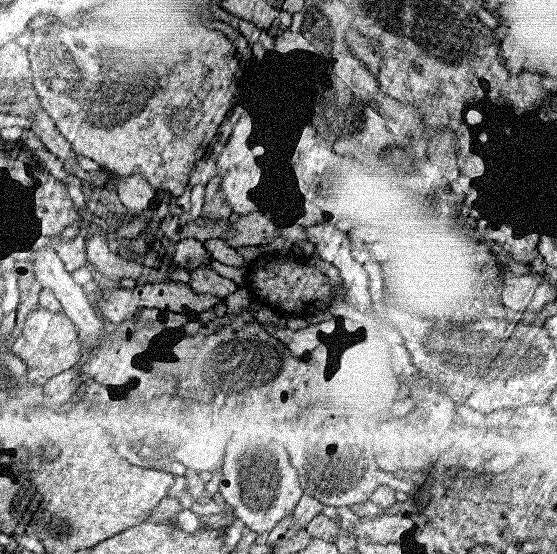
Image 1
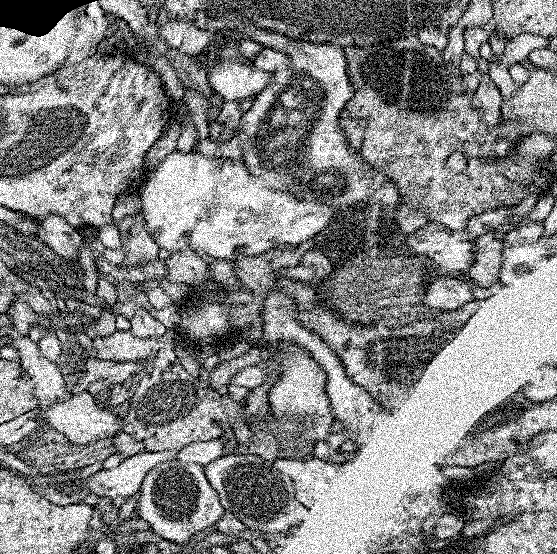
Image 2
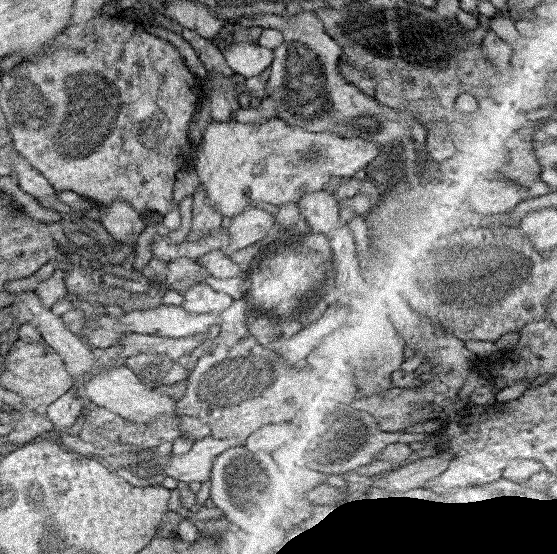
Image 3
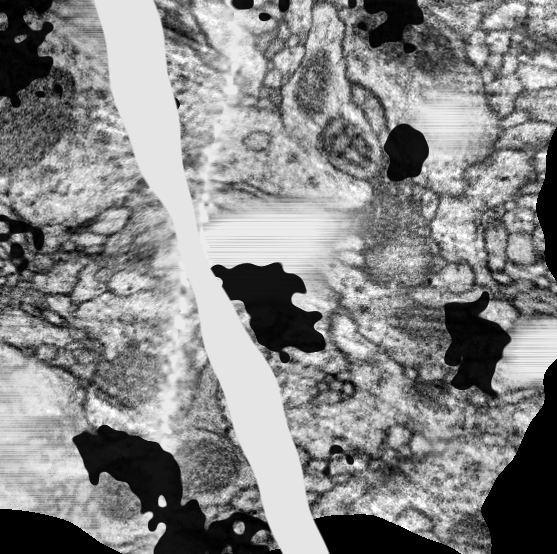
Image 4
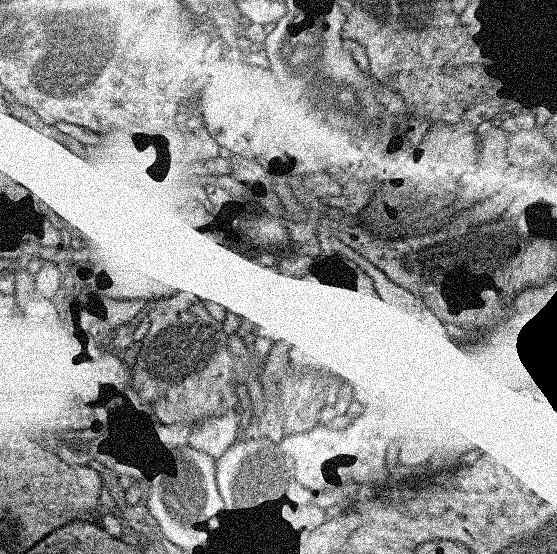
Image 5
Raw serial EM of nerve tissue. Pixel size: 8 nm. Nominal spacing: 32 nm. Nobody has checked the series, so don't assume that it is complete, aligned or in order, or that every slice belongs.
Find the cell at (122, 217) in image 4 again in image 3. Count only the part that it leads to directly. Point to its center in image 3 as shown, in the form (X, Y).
(172, 220)

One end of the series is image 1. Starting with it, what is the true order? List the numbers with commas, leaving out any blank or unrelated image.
1, 3, 2, 5, 4

